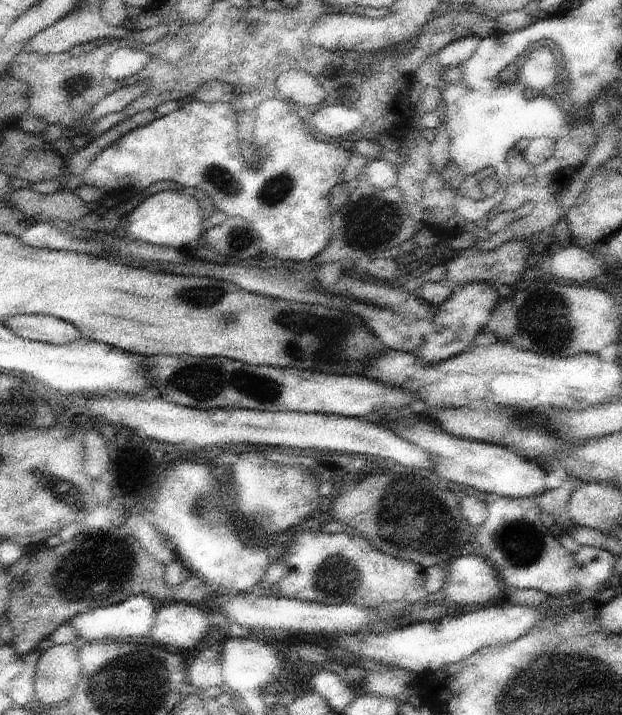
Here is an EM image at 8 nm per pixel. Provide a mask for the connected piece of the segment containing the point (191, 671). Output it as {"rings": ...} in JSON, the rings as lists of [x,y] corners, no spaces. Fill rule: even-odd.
{"rings":[[[210,644],[204,652],[196,656],[192,666],[187,668],[187,680],[200,688],[206,690],[212,686],[224,688],[224,678],[222,676],[222,646]]]}

